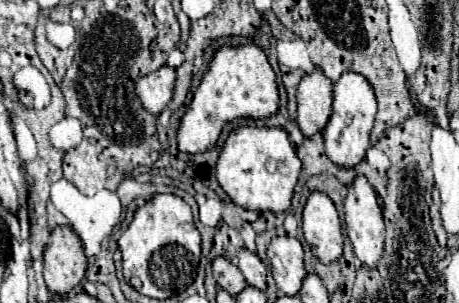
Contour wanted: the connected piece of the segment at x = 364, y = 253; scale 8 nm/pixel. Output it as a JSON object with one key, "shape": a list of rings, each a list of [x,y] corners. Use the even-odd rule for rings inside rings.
{"shape":[[[358,176],[354,184],[348,186],[348,196],[344,202],[344,220],[346,220],[346,234],[352,242],[354,254],[360,258],[362,266],[376,268],[384,252],[384,220],[382,220],[382,210],[378,206],[376,194],[364,176]]]}

